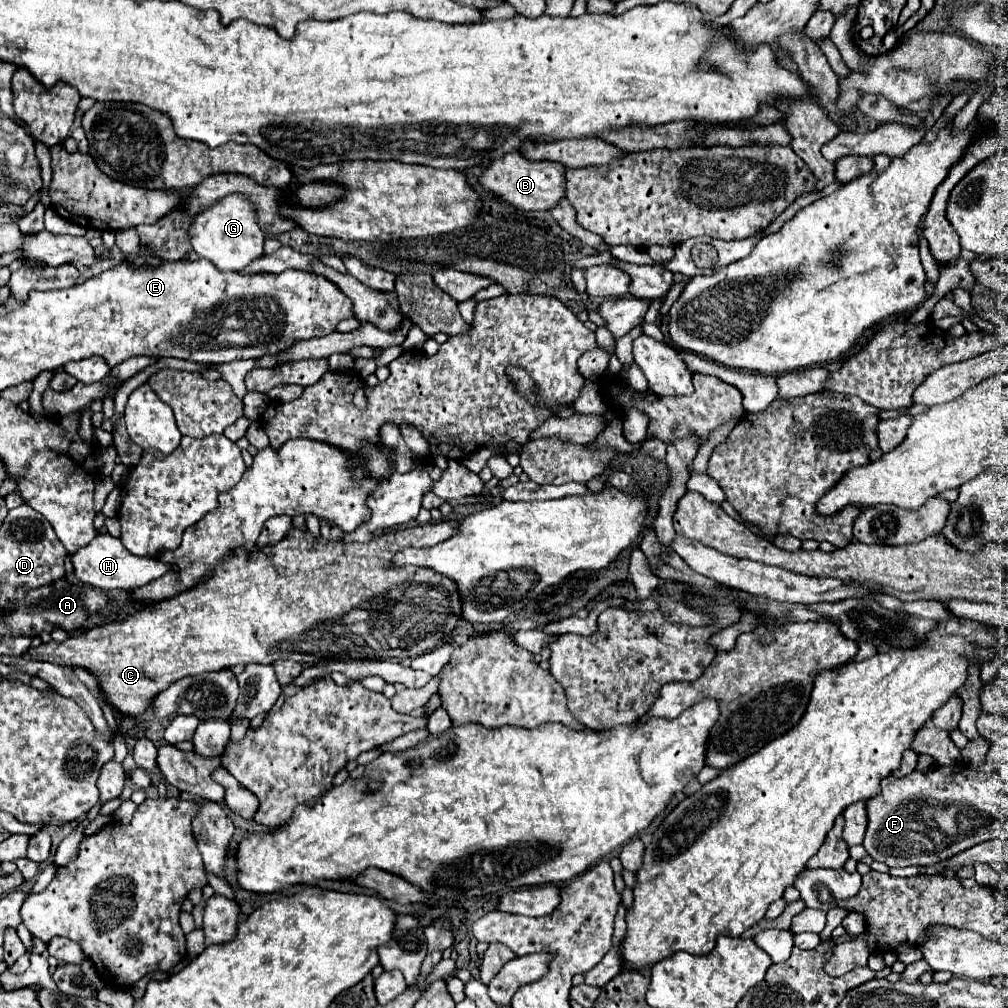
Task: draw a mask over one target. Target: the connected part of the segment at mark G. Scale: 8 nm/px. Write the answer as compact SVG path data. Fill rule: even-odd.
M229 195L227 199L221 199L201 211L193 219L189 235L195 253L201 259L209 259L219 271L225 273L243 271L249 263L253 263L253 259L259 259L265 253L265 233L257 223L257 209L249 203L249 199L245 199L245 195Z

